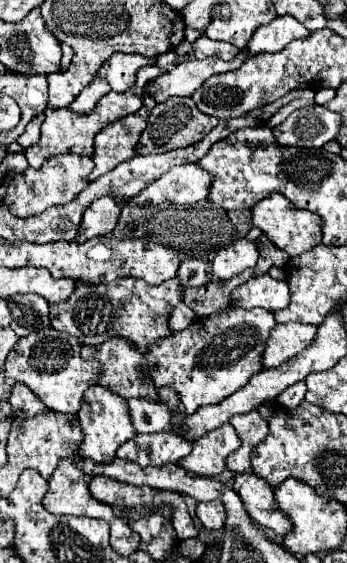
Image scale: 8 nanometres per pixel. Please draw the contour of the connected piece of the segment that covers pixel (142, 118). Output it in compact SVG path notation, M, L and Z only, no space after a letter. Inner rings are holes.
M144 88L144 104L136 114L120 118L118 122L96 134L92 156L96 168L92 170L88 180L96 180L98 176L116 168L120 162L136 156L136 142L140 140L140 134L148 124L148 114L154 106L154 98L150 98L150 94Z

